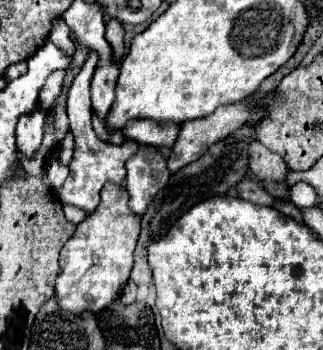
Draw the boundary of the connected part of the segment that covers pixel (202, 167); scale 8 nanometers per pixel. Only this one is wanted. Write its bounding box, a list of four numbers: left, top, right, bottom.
[130,125,258,285]

